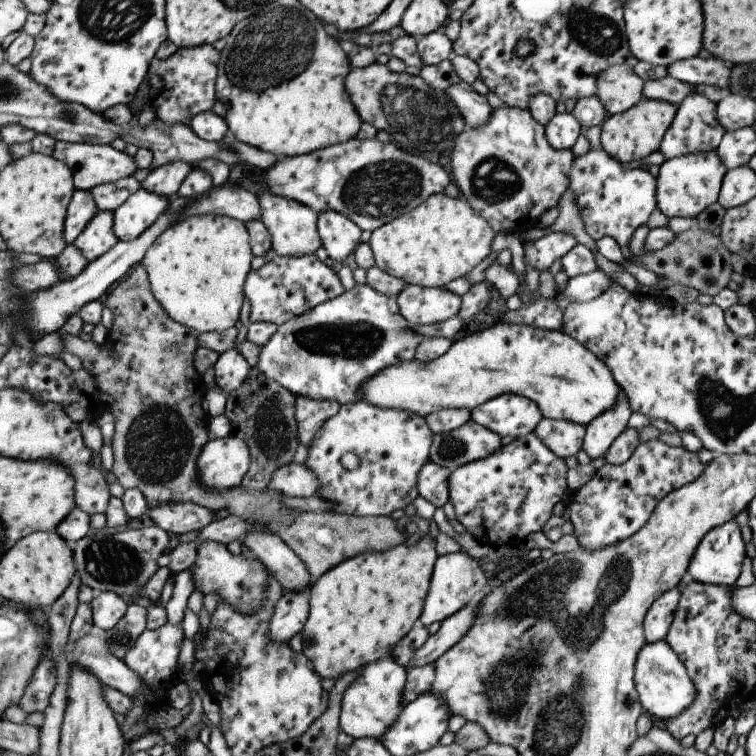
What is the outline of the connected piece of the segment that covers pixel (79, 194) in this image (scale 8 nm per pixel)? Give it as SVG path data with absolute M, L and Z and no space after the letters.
M74 189L64 216L63 238L66 245L72 244L97 211L98 208L88 190Z

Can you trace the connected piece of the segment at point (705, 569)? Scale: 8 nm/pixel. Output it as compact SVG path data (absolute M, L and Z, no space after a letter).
M734 519L713 527L695 547L686 573L695 582L732 587L741 572L741 562L745 558L744 542Z

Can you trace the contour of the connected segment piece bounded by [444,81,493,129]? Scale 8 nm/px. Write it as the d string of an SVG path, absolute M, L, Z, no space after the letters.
M459 81L456 85L445 90L455 108L459 111L467 127L474 129L483 126L491 116L492 108L489 107L485 95L477 93L471 85Z

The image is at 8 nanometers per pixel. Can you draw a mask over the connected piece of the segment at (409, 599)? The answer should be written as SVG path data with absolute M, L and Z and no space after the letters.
M422 530L415 544L397 545L387 552L365 551L365 554L345 559L312 581L308 615L300 633L302 653L320 678L336 679L381 657L390 656L392 648L418 621L436 558L434 538Z

